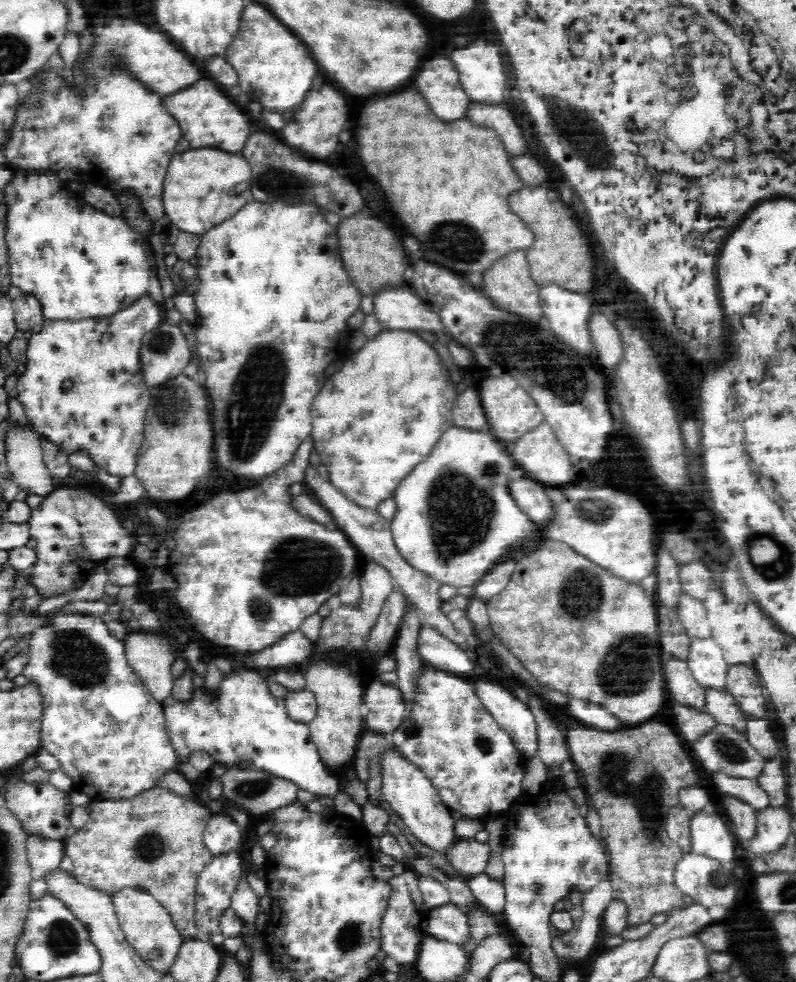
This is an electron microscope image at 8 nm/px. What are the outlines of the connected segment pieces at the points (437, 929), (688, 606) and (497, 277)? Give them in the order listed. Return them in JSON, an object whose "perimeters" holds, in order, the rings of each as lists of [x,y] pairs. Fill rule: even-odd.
{"perimeters":[[[[448,903],[431,909],[427,934],[438,940],[460,945],[466,938],[466,915],[455,904]]],[[[683,593],[680,594],[675,608],[690,639],[710,637],[710,623],[701,600]]],[[[524,250],[514,251],[510,256],[502,256],[494,260],[490,267],[482,273],[482,292],[496,304],[496,308],[502,308],[518,316],[526,316],[532,322],[542,323],[542,308],[538,290],[540,290],[539,284],[536,284],[528,273],[528,261]]]]}

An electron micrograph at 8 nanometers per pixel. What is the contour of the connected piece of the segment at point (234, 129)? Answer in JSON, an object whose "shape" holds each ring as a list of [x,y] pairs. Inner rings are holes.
{"shape":[[[198,80],[196,84],[192,84],[192,88],[168,96],[168,112],[176,116],[180,130],[184,132],[184,140],[190,142],[190,148],[216,148],[224,152],[238,152],[252,132],[250,118],[228,96],[224,96],[224,92],[216,84],[208,80]]]}

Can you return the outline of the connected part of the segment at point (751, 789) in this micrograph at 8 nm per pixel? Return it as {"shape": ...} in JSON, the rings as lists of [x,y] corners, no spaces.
{"shape":[[[724,772],[712,774],[712,782],[716,784],[718,792],[738,797],[740,801],[754,807],[756,810],[769,806],[766,791],[760,788],[758,781],[752,778],[734,778]]]}

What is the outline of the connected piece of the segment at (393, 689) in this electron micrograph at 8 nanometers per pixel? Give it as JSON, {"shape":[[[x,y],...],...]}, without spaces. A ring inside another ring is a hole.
{"shape":[[[369,678],[363,702],[370,708],[364,718],[366,728],[373,733],[389,737],[406,718],[407,702],[396,684],[380,683]]]}

